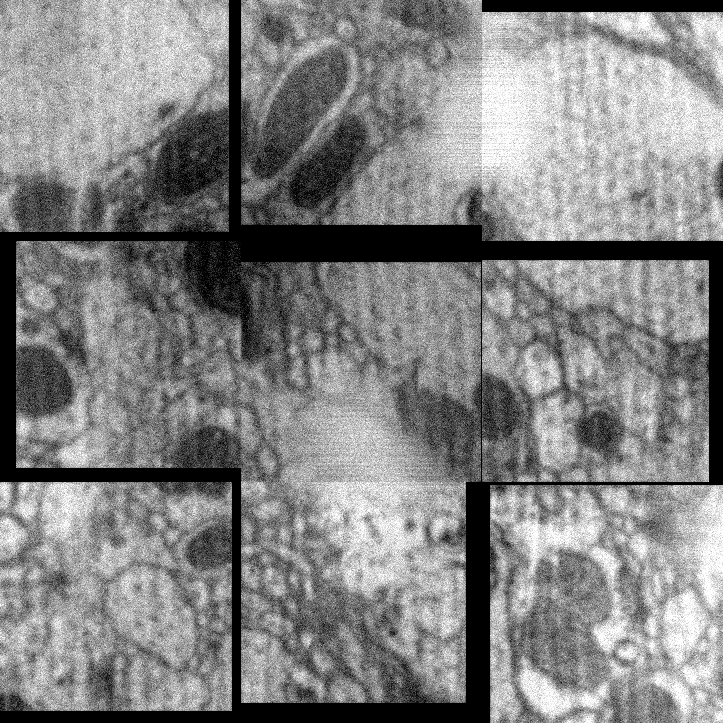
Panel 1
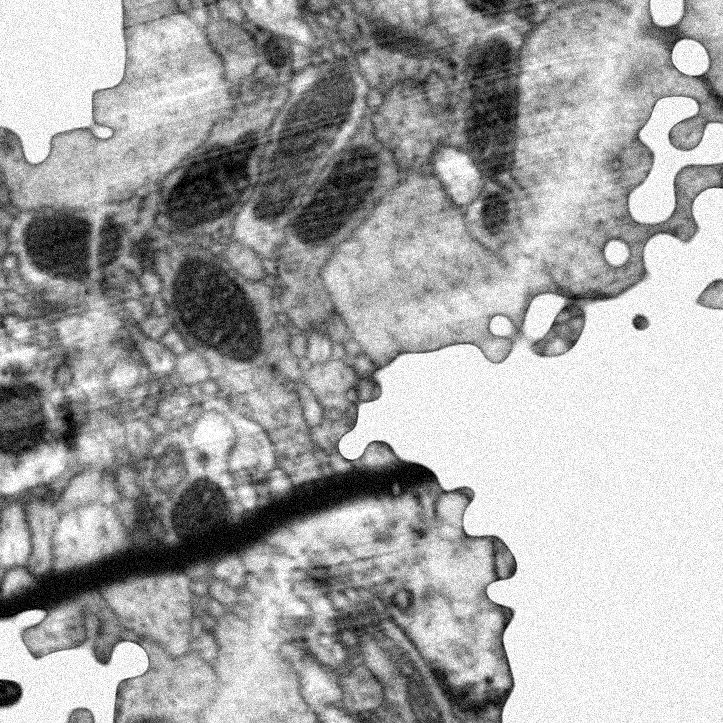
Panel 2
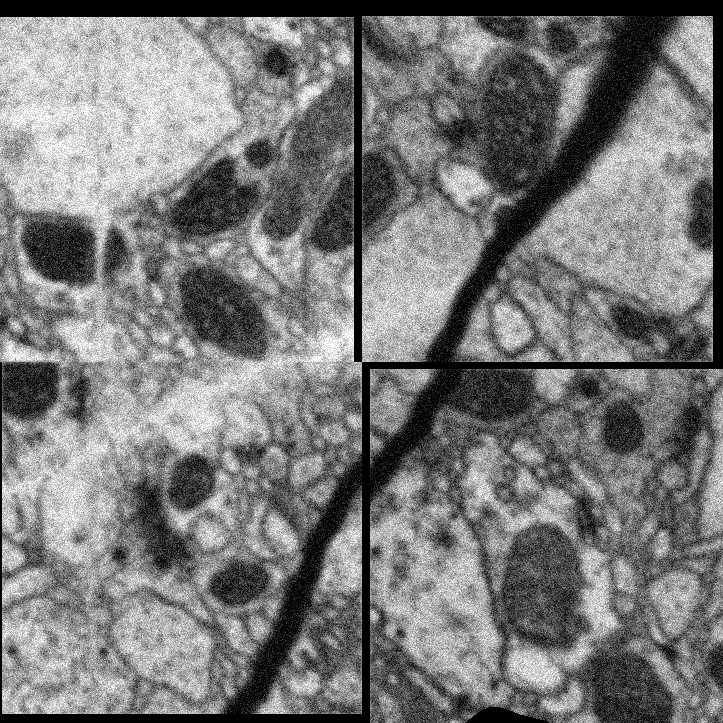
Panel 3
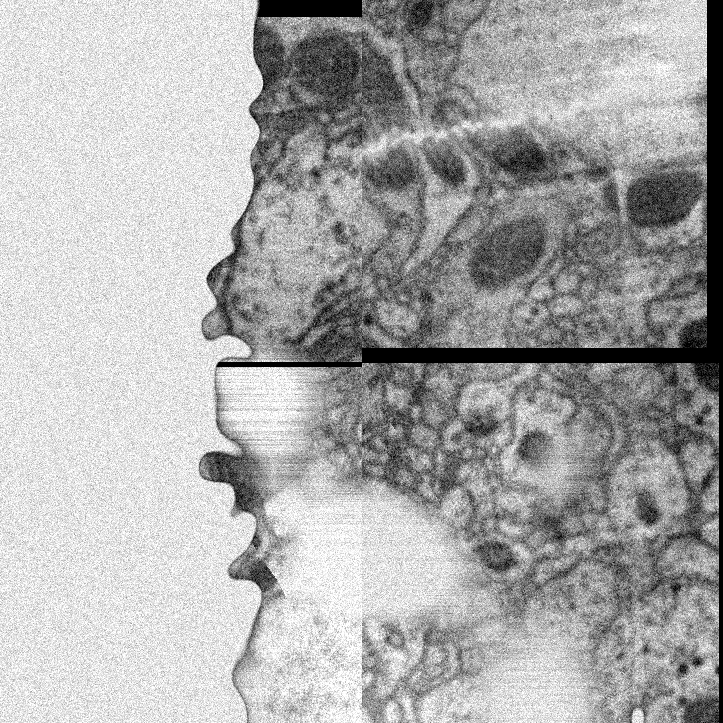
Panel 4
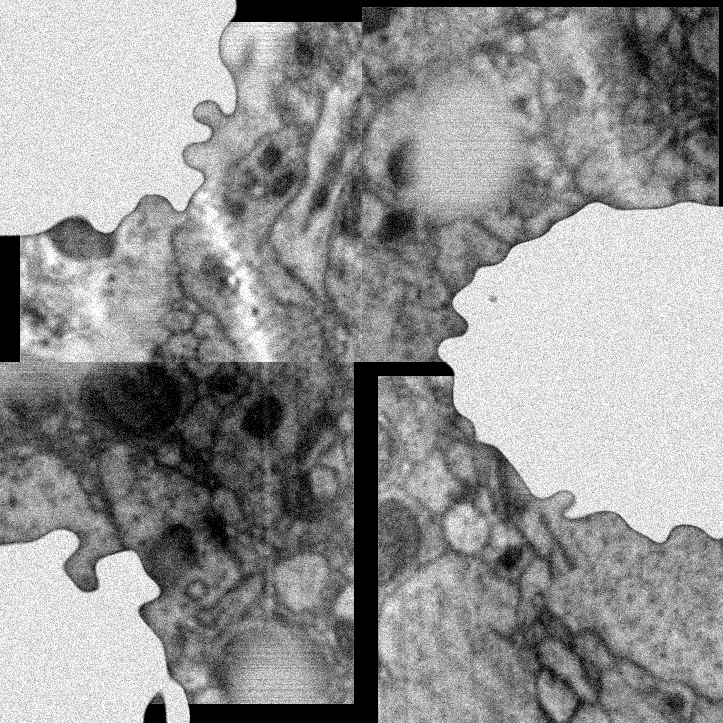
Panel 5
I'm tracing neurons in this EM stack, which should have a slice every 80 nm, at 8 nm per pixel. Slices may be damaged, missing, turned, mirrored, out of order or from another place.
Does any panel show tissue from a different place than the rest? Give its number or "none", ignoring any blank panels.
none

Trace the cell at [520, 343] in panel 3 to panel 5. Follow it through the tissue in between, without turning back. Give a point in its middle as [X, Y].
[555, 699]

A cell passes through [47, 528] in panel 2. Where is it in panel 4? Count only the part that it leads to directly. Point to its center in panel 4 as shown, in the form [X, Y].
[700, 455]

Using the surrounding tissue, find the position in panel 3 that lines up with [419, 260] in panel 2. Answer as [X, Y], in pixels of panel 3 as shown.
[433, 270]

